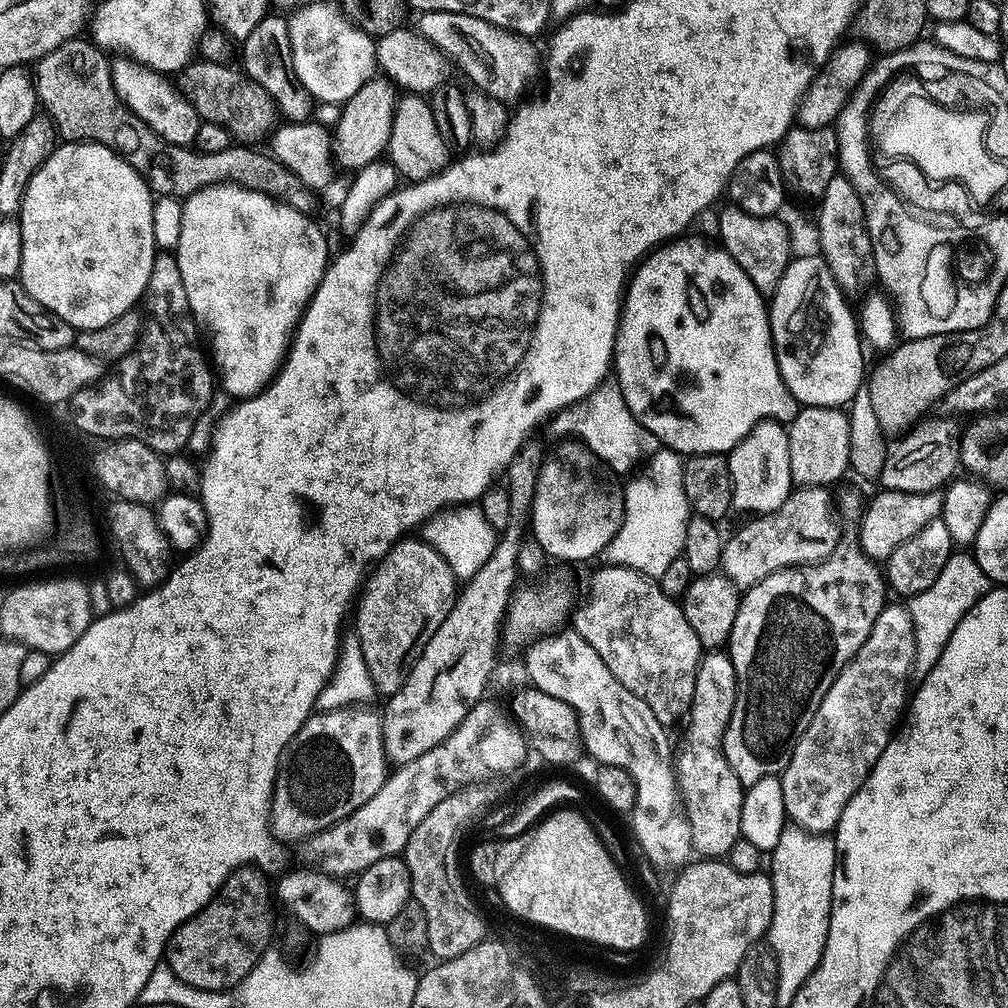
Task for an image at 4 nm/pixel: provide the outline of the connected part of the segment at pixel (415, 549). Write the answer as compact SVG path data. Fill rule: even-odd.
M405 538L398 541L379 560L374 571L367 577L362 588L362 595L354 608L356 636L360 639L358 647L377 693L384 698L392 696L406 682L426 642L434 638L434 630L438 630L438 626L446 622L446 614L450 614L450 610L456 605L458 595L458 577L450 570L446 558L442 558L442 554L438 554L438 550L434 550L434 546L430 546L427 540L412 539Z

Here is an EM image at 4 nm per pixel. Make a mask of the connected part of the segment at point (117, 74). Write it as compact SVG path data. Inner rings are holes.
M123 54L117 55L111 65L114 90L124 100L124 105L138 114L138 118L142 118L142 122L146 122L150 130L157 132L165 145L188 146L199 137L202 121L196 108L181 94L173 81L172 84L168 81L171 79L167 75L155 72Z

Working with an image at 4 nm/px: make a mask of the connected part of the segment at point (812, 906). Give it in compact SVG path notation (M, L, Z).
M785 827L778 838L778 846L770 853L770 868L771 864L774 906L766 940L777 958L775 1003L788 1006L820 965L826 946L832 917L832 883L838 870L835 839L831 835L808 832L804 828Z

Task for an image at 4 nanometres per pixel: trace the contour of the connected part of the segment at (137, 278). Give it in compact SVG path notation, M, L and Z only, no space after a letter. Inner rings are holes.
M64 142L53 147L52 152L33 172L32 177L28 179L28 185L24 187L22 193L18 213L18 223L22 234L22 266L18 277L19 283L24 285L27 292L47 312L51 312L53 316L57 316L60 320L65 320L71 328L80 332L98 330L112 322L116 313L125 313L137 307L141 303L139 301L140 295L144 296L148 291L151 270L158 253L158 247L156 247L156 212L152 209L152 199L154 199L154 193L149 188L148 181L144 179L141 169L135 168L130 162L126 162L113 148L91 142Z

